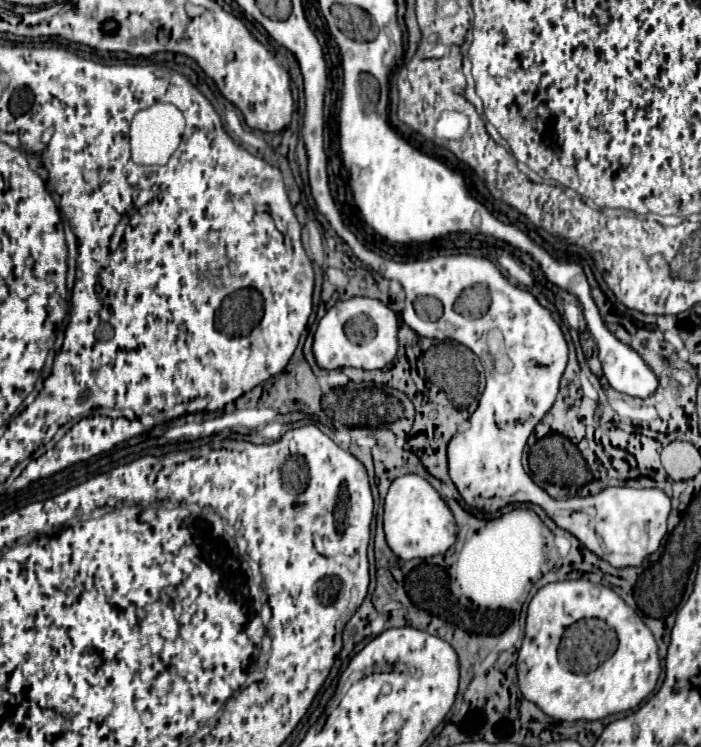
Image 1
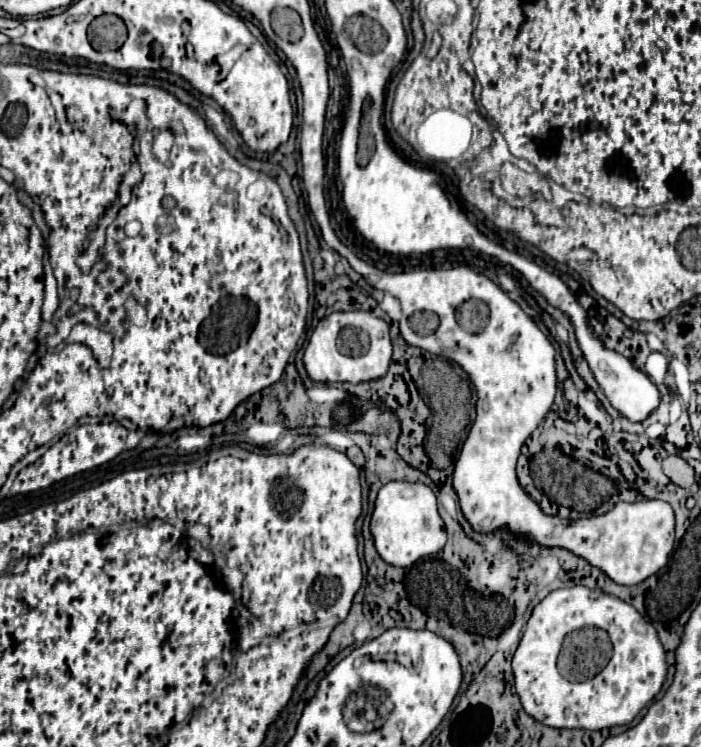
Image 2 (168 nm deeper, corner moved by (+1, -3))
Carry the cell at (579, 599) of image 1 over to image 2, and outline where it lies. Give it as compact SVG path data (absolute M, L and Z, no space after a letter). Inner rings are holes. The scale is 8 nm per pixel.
M569 587L555 589L533 609L513 655L513 675L521 705L535 721L555 729L599 731L631 723L651 703L667 677L667 661L655 627L633 605L601 589ZM579 627L605 629L613 643L613 655L599 675L585 683L571 683L559 677L555 657L563 637Z

